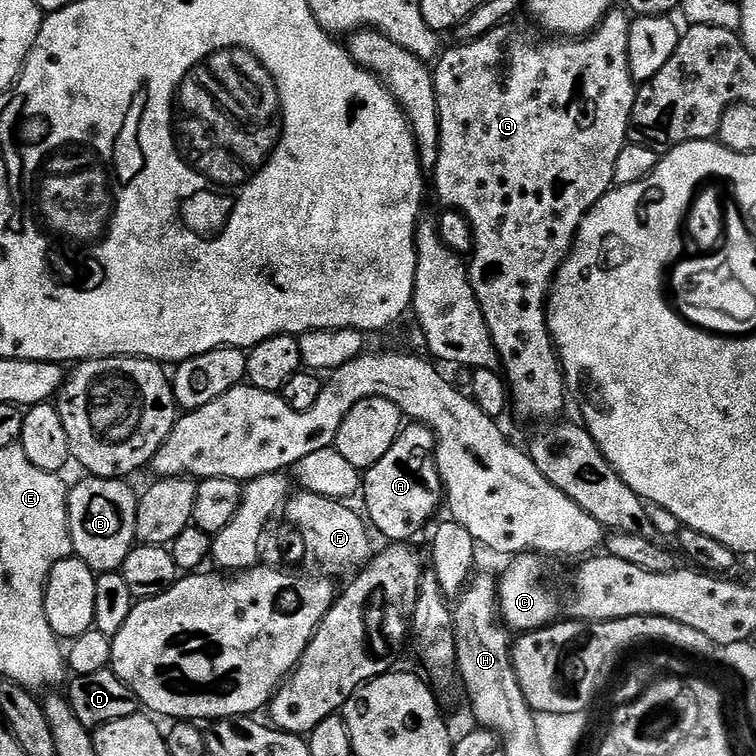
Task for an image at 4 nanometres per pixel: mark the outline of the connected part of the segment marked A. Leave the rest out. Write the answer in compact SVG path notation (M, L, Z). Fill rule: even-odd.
M412 422L401 431L394 446L390 446L390 450L382 454L379 462L363 473L363 511L367 523L375 531L377 528L385 536L385 541L411 541L411 536L418 535L427 526L428 519L442 508L445 490L440 481L440 471L436 468L435 450L436 438L432 429Z

